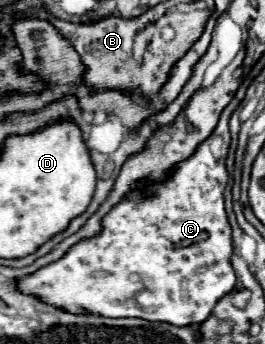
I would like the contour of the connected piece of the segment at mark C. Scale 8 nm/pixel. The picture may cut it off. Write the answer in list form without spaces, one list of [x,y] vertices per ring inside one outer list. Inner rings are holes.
[[[248,80],[240,86],[240,90],[236,92],[234,100],[224,108],[222,116],[220,116],[220,122],[218,126],[214,128],[214,132],[194,150],[194,154],[182,162],[178,162],[174,168],[172,168],[172,174],[166,176],[164,180],[148,180],[146,186],[142,190],[132,190],[130,194],[126,194],[104,218],[102,218],[102,230],[100,234],[92,236],[92,238],[86,238],[86,240],[80,240],[78,244],[74,244],[60,260],[44,266],[44,268],[38,268],[34,274],[28,274],[24,278],[18,278],[16,280],[16,286],[22,294],[28,294],[28,296],[36,296],[40,302],[44,304],[50,304],[54,308],[60,308],[64,312],[70,312],[70,314],[94,314],[94,316],[106,316],[106,318],[126,318],[126,316],[134,316],[134,318],[144,318],[144,320],[156,320],[156,322],[168,322],[172,326],[190,326],[190,324],[202,324],[204,320],[208,320],[208,316],[212,314],[216,302],[230,294],[236,286],[236,274],[234,274],[234,268],[230,264],[230,256],[232,256],[232,228],[230,228],[230,222],[226,218],[226,210],[224,210],[224,188],[226,188],[226,182],[228,182],[228,172],[226,172],[226,154],[228,154],[228,146],[230,146],[230,132],[228,132],[228,120],[234,112],[234,108],[242,102],[244,98],[244,92],[246,92],[246,86],[248,86]]]

